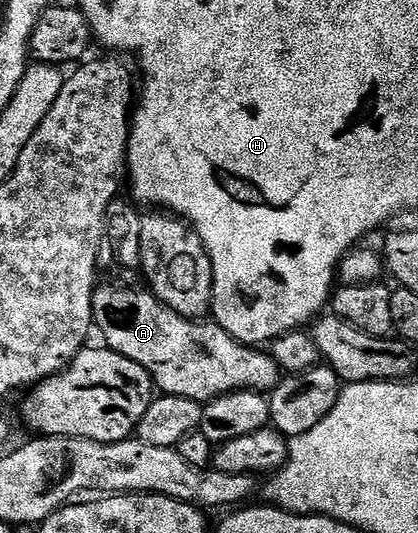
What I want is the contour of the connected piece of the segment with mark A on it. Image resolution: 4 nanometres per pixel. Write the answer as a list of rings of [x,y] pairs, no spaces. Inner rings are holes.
[[[100,283],[91,295],[91,319],[97,332],[103,335],[102,343],[111,351],[140,364],[151,375],[154,387],[160,393],[206,402],[230,392],[267,394],[279,385],[279,367],[266,351],[240,344],[214,322],[186,320],[172,308],[164,306],[150,288],[139,284]]]

